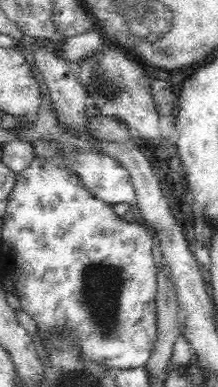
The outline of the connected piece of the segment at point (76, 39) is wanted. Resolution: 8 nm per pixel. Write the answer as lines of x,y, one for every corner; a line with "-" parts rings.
95,28
93,32
85,32
85,34
79,34
79,36
73,36
73,38
67,38
63,42
63,60
65,62
71,62
73,66
77,62
81,62
83,58
93,58
93,56
99,56
103,50
105,50
105,44
107,40
99,34
99,30

